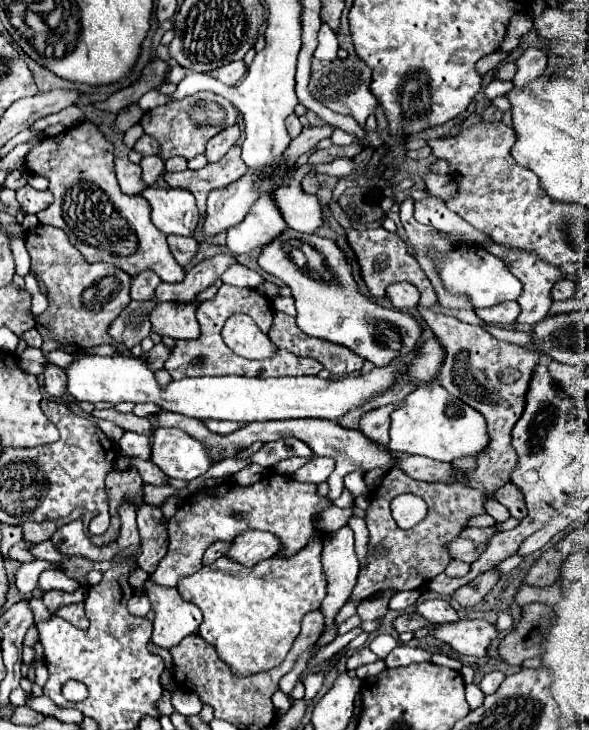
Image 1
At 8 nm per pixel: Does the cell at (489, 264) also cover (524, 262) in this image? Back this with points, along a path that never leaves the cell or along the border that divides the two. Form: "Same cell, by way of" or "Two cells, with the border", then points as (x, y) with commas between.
Two cells, with the border (480, 246), (488, 249), (491, 254), (502, 258), (502, 261), (507, 264), (508, 269), (521, 280), (522, 294), (518, 297), (517, 301)

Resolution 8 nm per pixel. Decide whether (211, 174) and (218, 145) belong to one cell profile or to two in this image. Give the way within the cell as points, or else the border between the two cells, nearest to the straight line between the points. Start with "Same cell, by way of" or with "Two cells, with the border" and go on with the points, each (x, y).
Two cells, with the border (209, 163), (219, 162), (230, 149), (233, 149), (233, 146), (240, 143)

